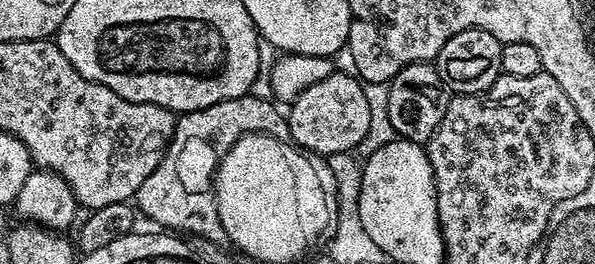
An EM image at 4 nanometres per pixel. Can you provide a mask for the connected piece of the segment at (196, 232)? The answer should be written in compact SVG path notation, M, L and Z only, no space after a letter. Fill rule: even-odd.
M180 134L180 138L172 138L172 141L168 143L164 159L160 161L158 168L154 168L154 172L150 172L150 176L146 176L146 180L142 180L142 184L134 196L137 211L143 217L145 214L150 221L157 222L160 225L157 227L163 228L165 231L179 232L184 236L205 237L206 240L223 243L225 241L224 229L222 220L218 216L214 189L214 175L218 165L216 148L213 143L197 138L192 138L192 142L184 142L184 134Z

